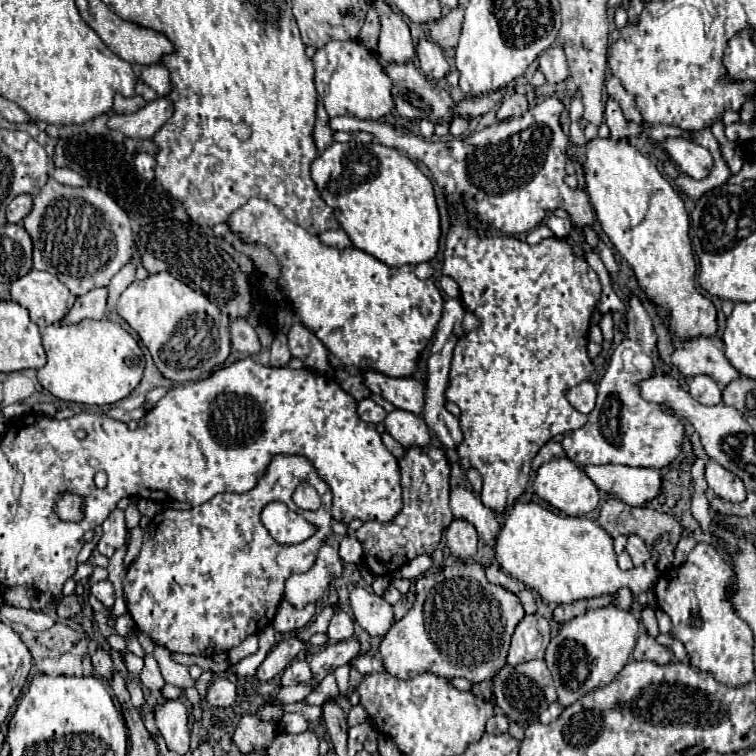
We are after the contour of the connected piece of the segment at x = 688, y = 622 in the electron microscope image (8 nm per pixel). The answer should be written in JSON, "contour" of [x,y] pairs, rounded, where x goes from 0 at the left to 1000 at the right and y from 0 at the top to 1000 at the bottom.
{"contour":[[[921,720],[921,725],[913,730],[913,735],[910,735],[910,741],[902,746],[902,749],[897,749],[897,751],[892,751],[892,754],[886,754],[884,759],[876,759],[873,765],[870,765],[870,772],[868,772],[868,778],[865,778],[865,783],[868,783],[868,796],[870,796],[870,802],[886,815],[886,820],[889,820],[889,825],[892,825],[892,831],[889,831],[889,839],[892,839],[892,844],[894,847],[899,847],[902,852],[905,852],[905,857],[907,857],[907,862],[910,862],[910,868],[913,868],[913,876],[915,876],[915,881],[921,881],[923,886],[929,886],[929,889],[939,889],[950,902],[955,902],[955,905],[960,905],[960,907],[966,907],[966,910],[979,910],[981,905],[989,905],[989,902],[995,902],[997,899],[997,873],[995,873],[995,857],[997,857],[997,841],[995,841],[995,831],[971,810],[971,799],[966,796],[968,794],[968,780],[966,780],[966,775],[971,775],[971,754],[968,754],[968,749],[963,746],[963,743],[958,743],[955,738],[952,738],[952,733],[944,728],[944,722],[939,722],[939,720]]]}

